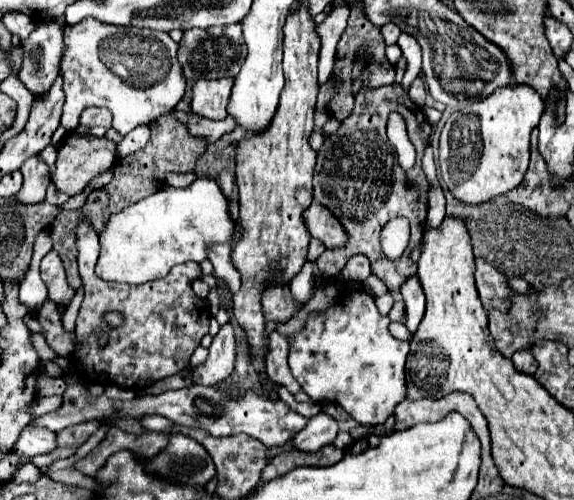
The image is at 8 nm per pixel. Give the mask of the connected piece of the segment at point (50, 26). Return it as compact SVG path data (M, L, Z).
M64 16L47 19L27 39L19 41L23 63L17 77L35 99L43 97L59 77L64 23Z

